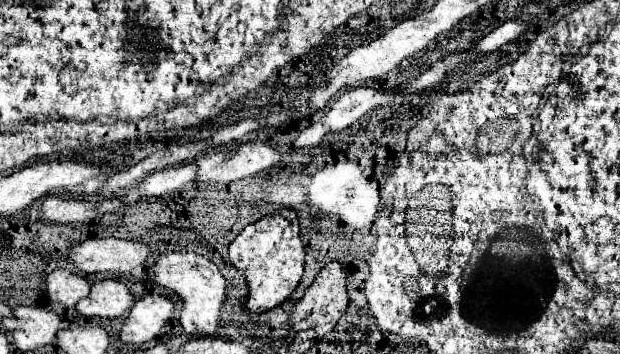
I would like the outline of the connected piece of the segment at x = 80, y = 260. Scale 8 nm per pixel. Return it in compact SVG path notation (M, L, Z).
M88 238L70 250L70 258L82 272L128 272L146 264L150 248L118 238Z

